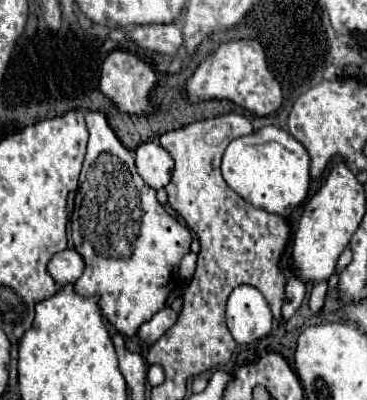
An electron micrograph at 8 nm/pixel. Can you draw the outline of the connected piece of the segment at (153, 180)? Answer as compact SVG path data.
M159 140L141 144L135 150L135 162L137 162L137 172L151 188L159 190L169 184L171 172L173 172L173 158L159 144Z

